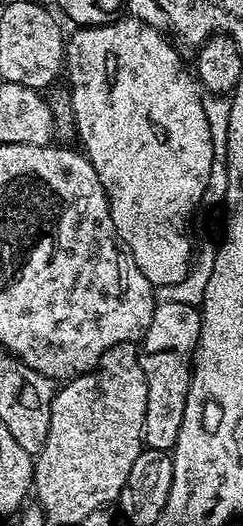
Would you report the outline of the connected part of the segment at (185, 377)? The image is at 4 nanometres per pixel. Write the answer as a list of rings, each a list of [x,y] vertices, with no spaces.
[[[179,301],[156,302],[155,312],[137,347],[139,364],[147,382],[143,441],[153,450],[174,452],[177,433],[185,417],[185,401],[191,388],[193,356],[199,350],[199,334],[203,317],[198,306]]]

